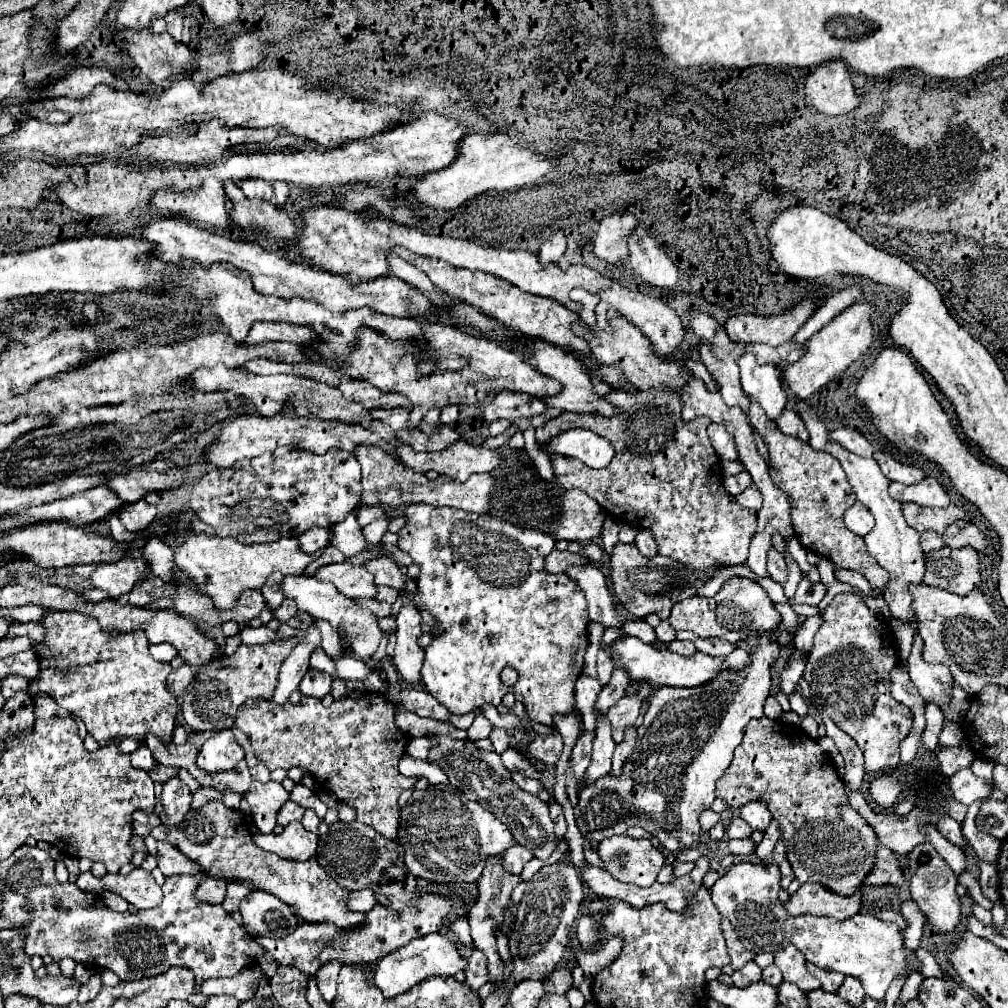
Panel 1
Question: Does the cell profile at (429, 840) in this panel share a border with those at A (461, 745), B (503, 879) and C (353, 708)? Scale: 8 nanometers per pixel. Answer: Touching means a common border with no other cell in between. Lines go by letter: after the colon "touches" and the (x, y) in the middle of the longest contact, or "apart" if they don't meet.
A: touches (491, 814)
B: touches (484, 866)
C: touches (399, 823)

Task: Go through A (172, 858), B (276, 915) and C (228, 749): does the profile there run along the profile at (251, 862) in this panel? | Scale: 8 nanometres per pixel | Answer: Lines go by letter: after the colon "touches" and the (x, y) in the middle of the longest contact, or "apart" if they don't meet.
A: touches (185, 855)
B: touches (281, 900)
C: apart

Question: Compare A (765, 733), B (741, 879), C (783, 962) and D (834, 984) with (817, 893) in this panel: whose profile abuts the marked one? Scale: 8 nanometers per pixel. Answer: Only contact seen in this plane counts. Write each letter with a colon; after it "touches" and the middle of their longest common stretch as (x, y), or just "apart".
A: touches (830, 890)
B: touches (818, 916)
C: apart
D: apart

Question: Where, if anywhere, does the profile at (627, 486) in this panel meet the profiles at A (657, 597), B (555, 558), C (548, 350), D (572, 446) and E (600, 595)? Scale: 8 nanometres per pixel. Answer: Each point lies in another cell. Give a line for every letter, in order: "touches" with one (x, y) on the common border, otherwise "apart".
A: touches (676, 560)
B: apart
C: touches (590, 413)
D: touches (574, 457)
E: apart

